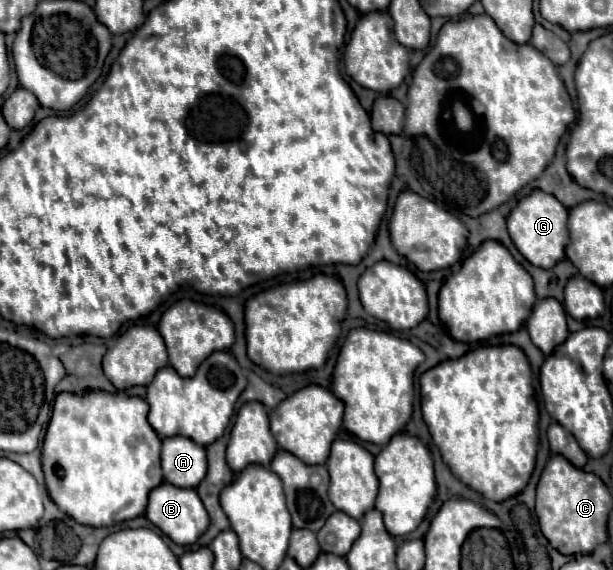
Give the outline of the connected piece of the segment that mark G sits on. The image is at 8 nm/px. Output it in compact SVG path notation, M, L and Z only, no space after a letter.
M541 190L531 192L529 196L521 198L519 204L511 210L507 218L507 230L517 246L517 250L539 268L553 268L559 260L565 256L565 246L569 242L567 232L567 208L551 194L545 194Z

